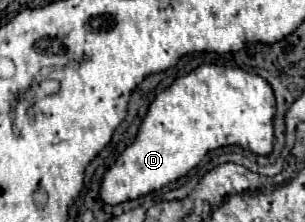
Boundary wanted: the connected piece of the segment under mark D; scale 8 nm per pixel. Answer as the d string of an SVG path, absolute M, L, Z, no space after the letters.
M202 65L178 77L148 107L136 141L124 149L116 163L104 173L100 197L118 205L184 177L208 151L238 145L254 155L270 155L274 143L274 91L260 75L238 67Z

